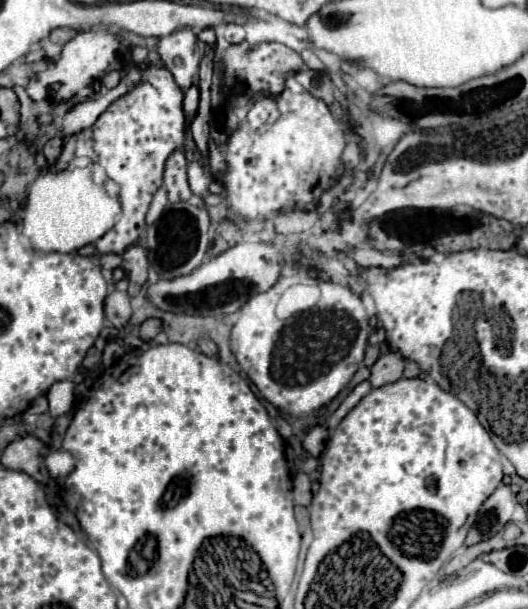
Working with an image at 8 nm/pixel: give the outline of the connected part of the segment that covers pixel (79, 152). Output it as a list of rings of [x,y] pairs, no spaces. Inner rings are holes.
[[[149,65],[141,71],[141,81],[115,99],[91,125],[77,135],[71,135],[63,143],[63,151],[55,161],[55,169],[63,171],[75,157],[87,157],[107,171],[107,177],[121,189],[123,213],[119,221],[95,243],[99,253],[123,255],[139,235],[145,231],[145,215],[155,191],[163,185],[163,167],[171,151],[183,149],[187,141],[185,113],[183,113],[183,89],[175,83],[167,67]]]

